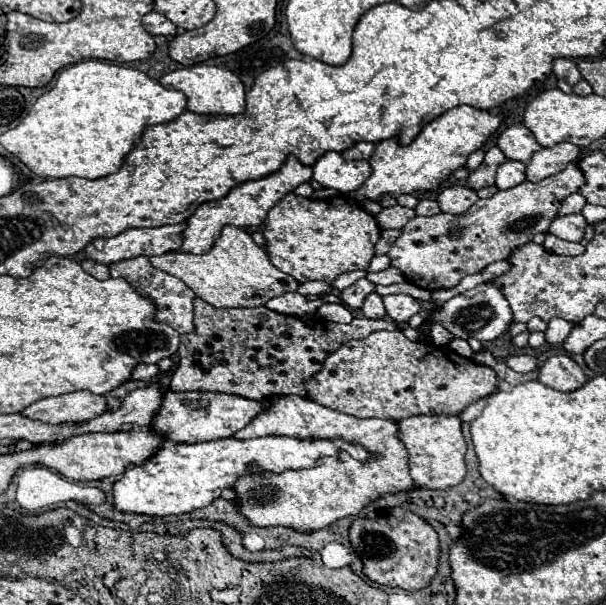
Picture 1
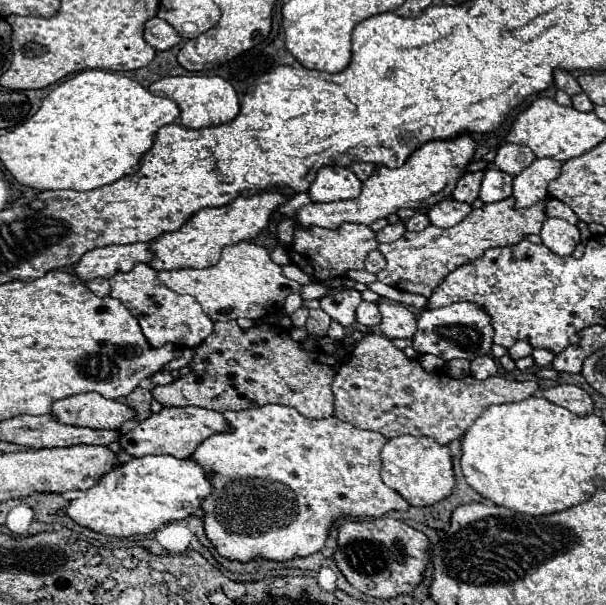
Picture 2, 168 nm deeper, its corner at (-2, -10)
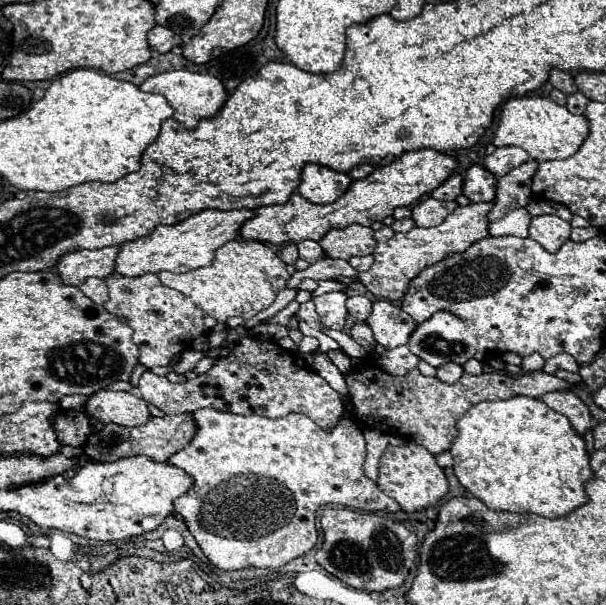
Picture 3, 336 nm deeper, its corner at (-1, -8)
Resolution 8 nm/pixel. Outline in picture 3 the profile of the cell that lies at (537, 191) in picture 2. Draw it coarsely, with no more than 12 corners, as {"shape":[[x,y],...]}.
{"shape":[[530,159],[498,179],[490,221],[532,201],[538,161]]}

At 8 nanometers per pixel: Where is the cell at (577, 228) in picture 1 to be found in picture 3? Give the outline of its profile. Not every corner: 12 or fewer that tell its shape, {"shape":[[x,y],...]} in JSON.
{"shape":[[532,217],[530,239],[556,253],[570,239],[570,223]]}

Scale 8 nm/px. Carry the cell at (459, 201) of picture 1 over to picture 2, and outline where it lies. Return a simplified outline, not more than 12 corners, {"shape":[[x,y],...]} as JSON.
{"shape":[[443,199],[427,211],[431,225],[453,227],[471,213],[469,203]]}

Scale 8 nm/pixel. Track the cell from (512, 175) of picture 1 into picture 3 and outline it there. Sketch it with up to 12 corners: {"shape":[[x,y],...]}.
{"shape":[[482,165],[468,169],[464,195],[472,203],[494,201],[498,179]]}

